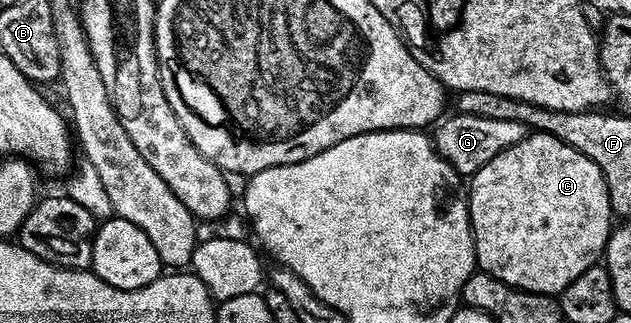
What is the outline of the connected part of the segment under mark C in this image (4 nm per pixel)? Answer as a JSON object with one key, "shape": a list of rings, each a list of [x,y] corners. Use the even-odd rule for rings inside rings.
{"shape":[[[529,132],[528,136],[523,137],[518,143],[514,143],[514,147],[506,147],[506,151],[494,155],[494,159],[490,159],[490,163],[486,163],[479,171],[471,174],[466,192],[479,272],[488,273],[494,279],[498,279],[510,287],[525,289],[531,293],[559,295],[566,287],[570,287],[570,283],[574,283],[574,279],[578,279],[578,275],[582,275],[582,271],[586,271],[603,258],[604,249],[608,245],[608,237],[614,228],[614,214],[603,171],[590,159],[586,159],[586,155],[582,155],[582,151],[570,147],[562,139],[555,137],[553,133]]]}

